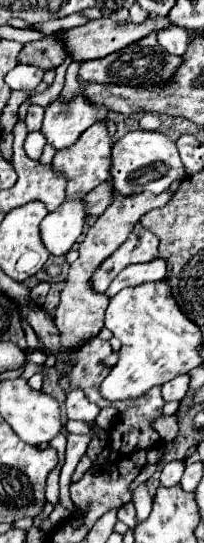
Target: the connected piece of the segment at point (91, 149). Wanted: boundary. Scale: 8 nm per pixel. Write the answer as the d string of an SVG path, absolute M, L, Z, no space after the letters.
M93 123L93 127L89 127L83 133L83 137L75 145L71 145L71 149L55 153L51 167L67 179L67 197L65 199L81 199L91 189L95 189L99 183L103 183L107 179L107 173L111 169L111 145L113 143L107 133L107 127L103 123Z

